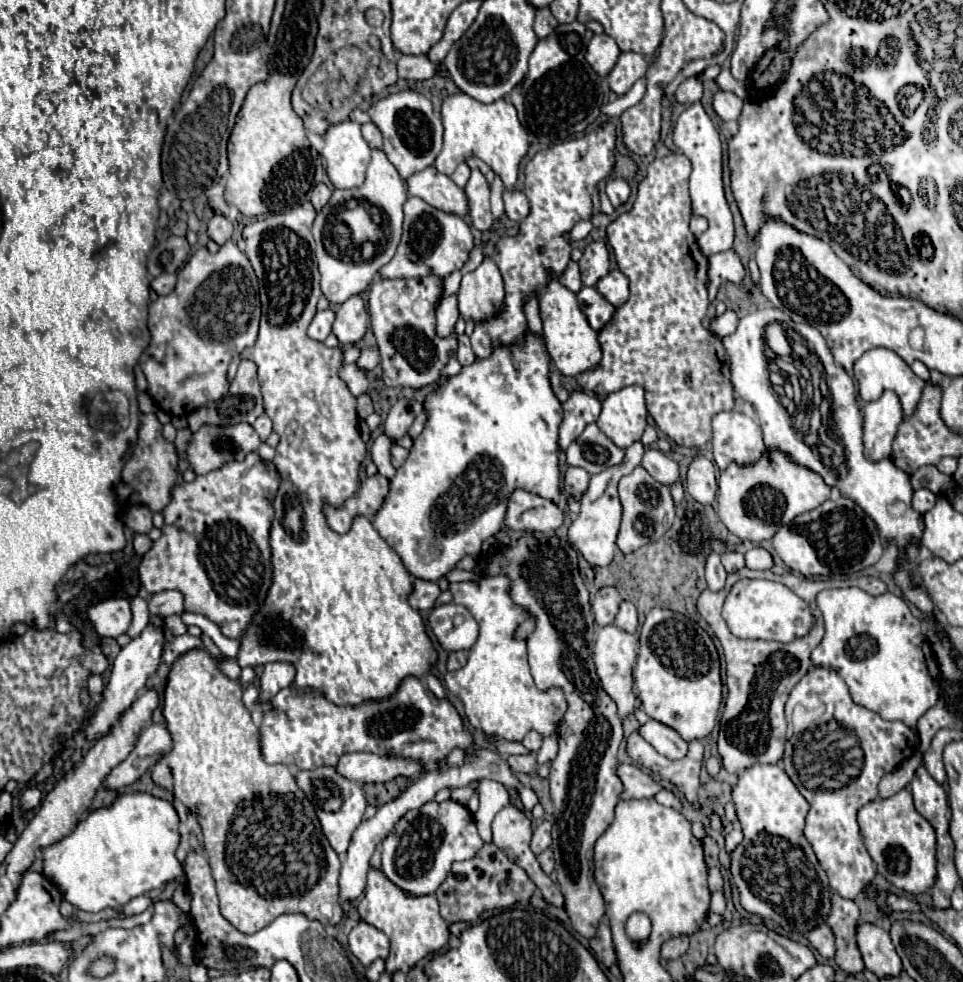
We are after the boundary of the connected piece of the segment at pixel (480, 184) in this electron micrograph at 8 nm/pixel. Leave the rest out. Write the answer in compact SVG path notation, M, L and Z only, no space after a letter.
M476 168L472 170L472 176L464 188L468 202L470 202L470 218L472 224L480 230L486 232L494 224L494 216L490 210L490 186L486 176Z

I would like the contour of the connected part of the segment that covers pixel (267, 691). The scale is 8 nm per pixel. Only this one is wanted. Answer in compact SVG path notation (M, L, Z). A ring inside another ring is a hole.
M274 662L266 664L260 674L260 700L274 698L280 690L288 688L294 680L296 668L290 662Z

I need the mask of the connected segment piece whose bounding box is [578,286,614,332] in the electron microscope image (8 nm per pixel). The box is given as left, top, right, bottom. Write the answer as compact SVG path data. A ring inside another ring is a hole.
M584 286L580 292L578 292L578 302L582 304L584 308L584 314L590 322L590 326L600 332L612 318L614 314L614 306L608 304L608 300L604 300L596 288L590 288L590 286Z

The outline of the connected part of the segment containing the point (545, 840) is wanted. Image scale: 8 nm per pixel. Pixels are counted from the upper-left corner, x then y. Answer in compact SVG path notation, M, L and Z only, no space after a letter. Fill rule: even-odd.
M544 820L542 824L538 824L538 826L536 826L534 836L532 836L532 852L534 852L534 854L544 852L544 850L552 844L550 828L552 828L552 824L550 824L550 822L546 822L546 820Z

